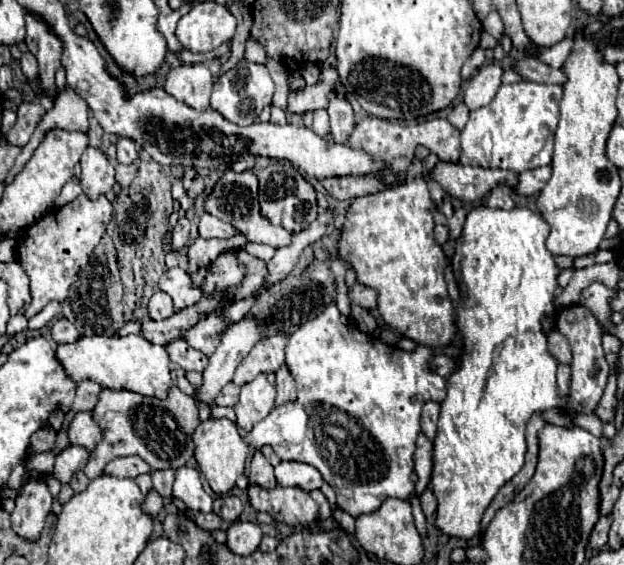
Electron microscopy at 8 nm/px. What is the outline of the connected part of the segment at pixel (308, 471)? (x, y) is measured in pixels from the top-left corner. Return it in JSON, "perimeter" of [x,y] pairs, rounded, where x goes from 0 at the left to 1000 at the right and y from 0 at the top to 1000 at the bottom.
{"perimeter":[[[450,818],[447,825],[441,825],[441,842],[447,860],[476,860],[489,871],[518,860],[518,842],[511,839],[511,832],[489,818]]]}

